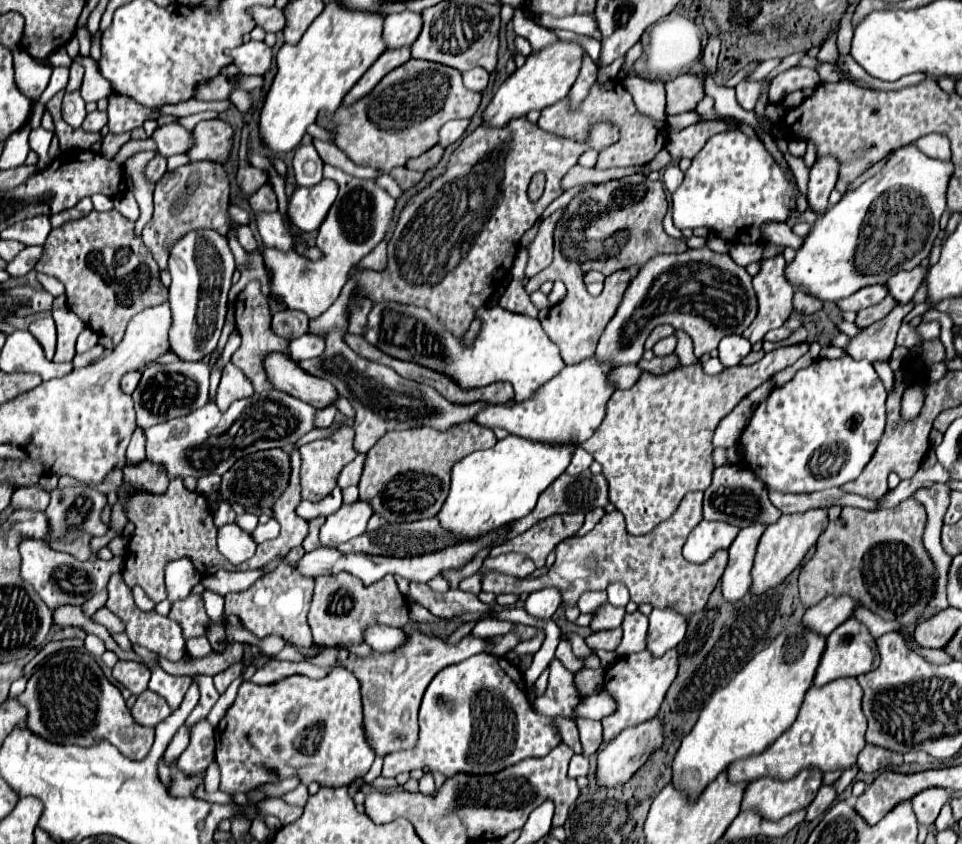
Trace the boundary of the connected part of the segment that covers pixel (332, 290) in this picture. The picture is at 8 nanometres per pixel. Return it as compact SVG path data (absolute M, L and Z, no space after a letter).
M341 170L339 196L317 234L317 248L323 256L317 261L308 261L294 251L284 253L274 248L265 248L262 256L271 269L271 290L283 296L287 308L305 312L309 320L319 318L321 312L325 312L325 308L337 300L341 288L349 280L349 274L359 264L359 260L385 238L393 210L395 198L391 198L381 186L377 186L373 180L359 180Z

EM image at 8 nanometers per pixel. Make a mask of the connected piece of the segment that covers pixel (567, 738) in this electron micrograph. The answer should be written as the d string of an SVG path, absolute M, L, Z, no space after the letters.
M557 718L557 722L555 722L555 724L559 726L559 732L561 732L563 742L565 742L567 746L571 746L571 748L575 750L575 754L583 754L575 722L573 722L573 720L565 720L565 718Z

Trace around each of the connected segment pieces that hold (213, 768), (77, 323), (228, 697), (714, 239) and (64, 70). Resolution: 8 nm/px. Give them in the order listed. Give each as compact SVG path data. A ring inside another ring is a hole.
M215 761L208 766L204 782L207 792L215 792L219 789L220 771Z
M57 308L52 311L57 324L57 352L53 362L71 362L75 356L75 340L83 332L83 320L69 308Z
M237 678L234 680L229 688L225 691L223 695L220 696L219 700L216 702L215 706L211 709L207 716L207 720L213 725L217 726L223 716L226 714L228 708L233 704L236 696L238 687L242 684L242 678Z
M711 234L707 238L707 247L717 253L728 253L730 243L725 242L725 240L719 238L716 234Z
M55 66L55 68L53 68L53 74L51 74L51 82L49 82L47 90L45 90L43 96L41 96L41 104L43 104L45 100L49 100L55 92L63 90L63 88L67 86L67 78L69 78L69 68L67 68L67 66Z

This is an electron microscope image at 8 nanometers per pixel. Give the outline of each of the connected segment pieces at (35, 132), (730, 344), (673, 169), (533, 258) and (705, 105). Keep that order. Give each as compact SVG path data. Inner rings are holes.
M33 128L29 134L29 146L31 150L39 156L41 162L47 162L47 154L49 154L49 144L51 144L53 132L45 130L45 128Z
M731 334L731 336L725 336L719 342L719 348L717 350L719 350L721 364L725 368L731 368L731 366L737 366L751 352L751 344L743 336Z
M669 165L663 175L665 187L671 194L679 187L683 179L684 173L675 165Z
M557 210L555 214L551 214L539 226L535 240L529 244L529 264L525 272L527 278L533 278L553 262L553 228L555 228L555 222L561 218L561 212L563 210Z
M705 96L705 100L701 100L695 108L695 112L700 115L700 121L714 120L714 119L725 119L730 120L731 117L720 116L713 110L713 98L711 96Z

